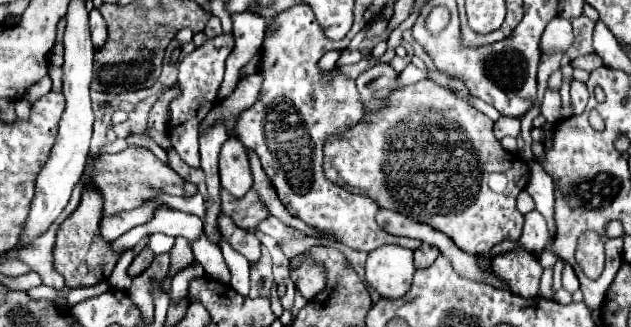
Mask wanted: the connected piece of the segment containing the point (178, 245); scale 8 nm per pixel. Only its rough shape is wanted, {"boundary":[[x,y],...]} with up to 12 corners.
{"boundary":[[176,237],[170,250],[169,274],[162,288],[170,294],[172,278],[194,261],[189,242]]}

